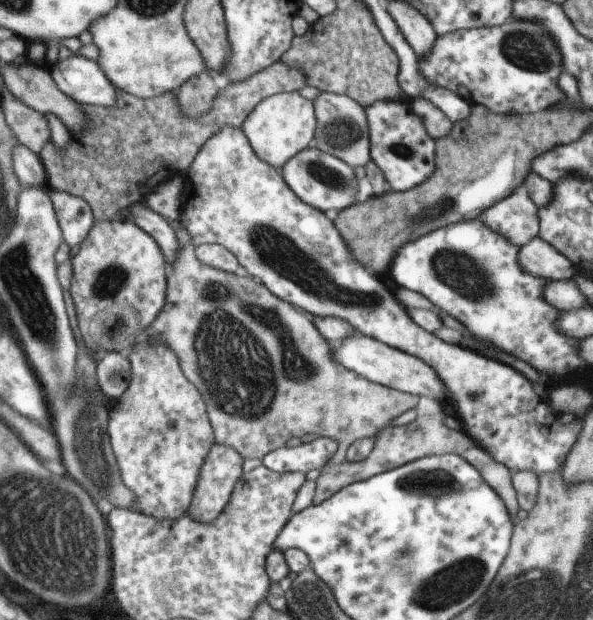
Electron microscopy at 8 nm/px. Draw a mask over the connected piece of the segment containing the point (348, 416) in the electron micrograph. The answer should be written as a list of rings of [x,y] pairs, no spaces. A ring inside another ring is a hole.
[[[179,221],[170,225],[179,243],[179,256],[169,269],[167,301],[152,322],[148,339],[162,340],[176,357],[180,357],[180,361],[184,361],[184,373],[192,377],[192,385],[200,385],[200,393],[204,393],[204,401],[208,401],[207,417],[212,417],[218,443],[233,447],[243,459],[261,459],[276,447],[286,445],[288,439],[302,438],[306,433],[335,439],[338,451],[319,469],[312,505],[322,503],[351,483],[390,471],[421,457],[456,454],[480,471],[483,480],[507,506],[511,520],[517,519],[518,494],[514,483],[510,483],[508,469],[504,464],[492,463],[490,455],[480,449],[478,443],[474,445],[466,435],[448,429],[444,425],[445,409],[433,415],[416,416],[405,425],[390,425],[394,417],[415,407],[419,397],[368,381],[337,362],[331,345],[304,313],[294,311],[290,303],[280,299],[256,279],[241,278],[205,266],[195,256],[192,237],[179,225]],[[368,436],[372,437],[373,445],[366,458],[355,463],[346,461],[344,455],[348,446],[354,440]]]

